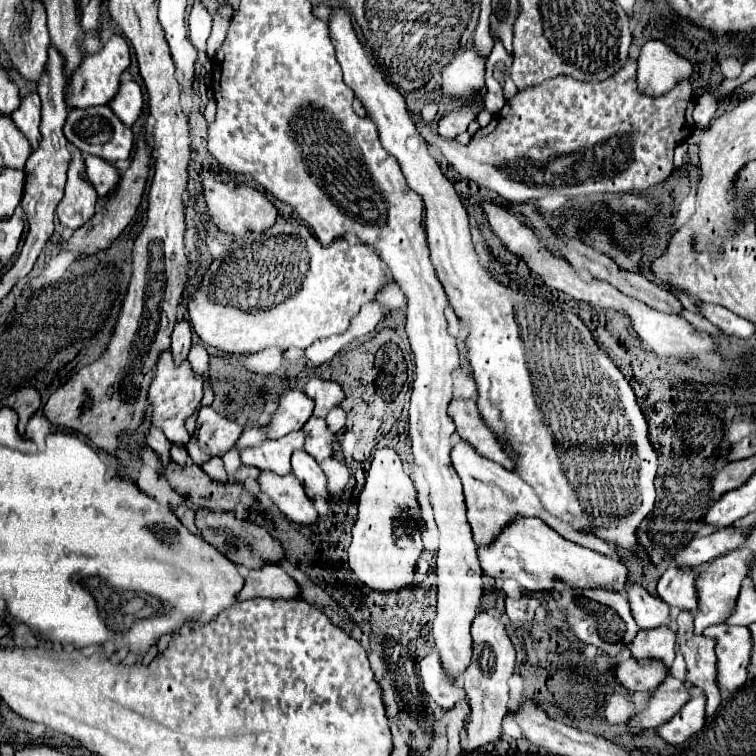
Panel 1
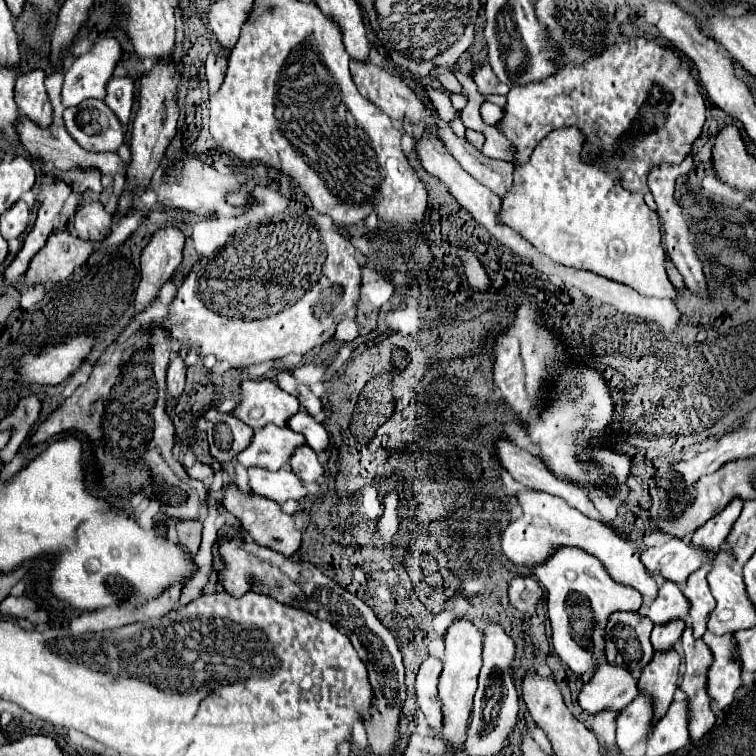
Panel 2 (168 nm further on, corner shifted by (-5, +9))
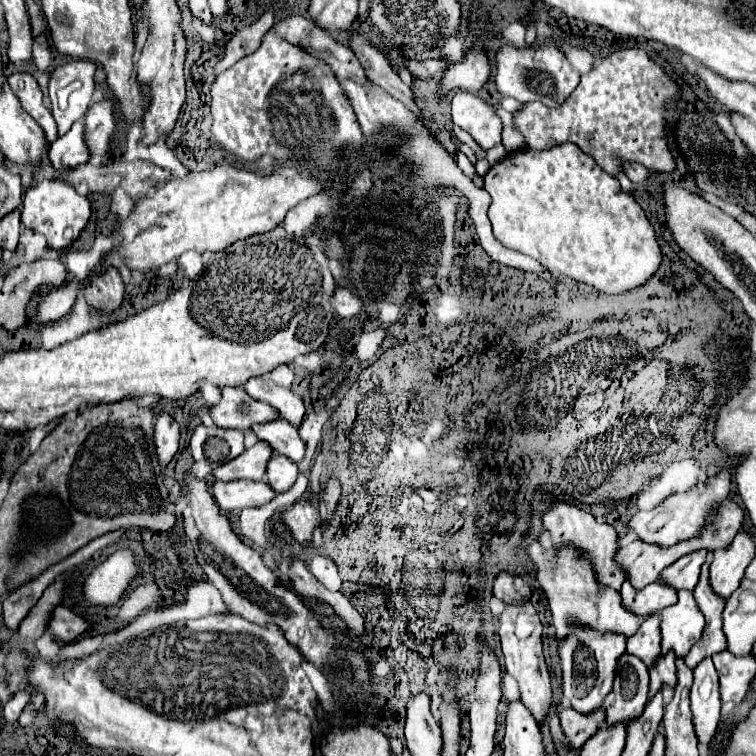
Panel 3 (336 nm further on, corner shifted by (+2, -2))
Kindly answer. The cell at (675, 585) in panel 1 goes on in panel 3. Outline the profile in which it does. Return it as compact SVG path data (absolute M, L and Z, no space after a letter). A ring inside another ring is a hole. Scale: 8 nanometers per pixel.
M649 615L649 619L641 623L639 631L627 639L627 651L643 659L647 667L655 663L655 659L661 655L659 615Z

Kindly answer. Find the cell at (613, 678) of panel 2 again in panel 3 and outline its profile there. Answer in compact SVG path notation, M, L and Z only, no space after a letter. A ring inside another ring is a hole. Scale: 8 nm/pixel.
M601 707L601 711L593 711L593 715L577 715L577 711L573 709L563 709L559 717L561 717L561 727L565 735L569 737L571 747L579 749L589 737L595 735L595 731L601 725L601 719L605 719L605 711Z

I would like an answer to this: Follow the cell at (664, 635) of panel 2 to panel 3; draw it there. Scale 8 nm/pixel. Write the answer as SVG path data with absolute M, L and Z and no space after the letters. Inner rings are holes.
M669 651L667 655L661 655L661 659L657 659L657 663L653 663L649 673L651 673L649 697L653 697L665 685L675 685L677 675L675 675L675 655L673 655L673 651Z

